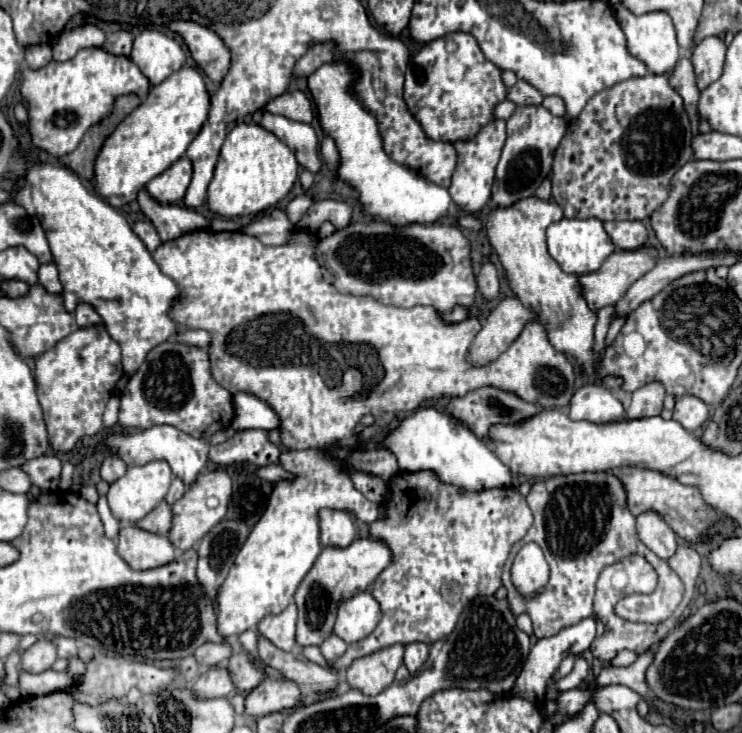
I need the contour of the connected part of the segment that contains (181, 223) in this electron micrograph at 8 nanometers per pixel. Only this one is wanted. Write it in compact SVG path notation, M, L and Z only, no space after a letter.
M140 188L138 204L140 204L144 216L158 230L158 236L162 242L174 240L192 230L208 228L208 220L202 214L198 214L196 210L182 208L182 206L168 206L168 210L166 210L164 206L160 206L156 200L152 200L148 196L146 188Z

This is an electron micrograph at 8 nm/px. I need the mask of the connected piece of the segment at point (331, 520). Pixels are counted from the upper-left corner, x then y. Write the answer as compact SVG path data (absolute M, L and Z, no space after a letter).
M322 508L318 512L322 546L348 546L356 538L352 516L346 510Z

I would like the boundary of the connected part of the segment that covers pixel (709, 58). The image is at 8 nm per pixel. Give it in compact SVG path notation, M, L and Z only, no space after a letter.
M718 36L704 38L692 50L696 84L698 84L700 90L704 90L708 84L712 84L720 78L722 68L724 68L724 56L726 56L726 44Z

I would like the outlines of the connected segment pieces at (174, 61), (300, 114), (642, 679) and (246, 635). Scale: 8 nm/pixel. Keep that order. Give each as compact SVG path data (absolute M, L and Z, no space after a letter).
M145 28L134 38L130 58L144 72L150 84L160 84L186 62L182 46L172 36L157 28Z
M292 90L292 92L284 92L282 96L270 100L266 104L266 110L272 114L282 114L290 120L298 120L298 122L306 122L310 124L314 114L312 114L312 104L310 100L304 96L304 92L300 90Z
M644 652L636 658L636 662L632 666L626 668L614 668L614 666L606 666L602 668L602 672L596 676L594 684L596 686L608 686L608 684L622 684L632 688L634 692L638 692L640 696L648 694L648 682L646 682L646 670L650 668L654 660L654 652Z
M246 630L238 636L238 644L244 652L248 654L256 654L256 632L254 630Z

